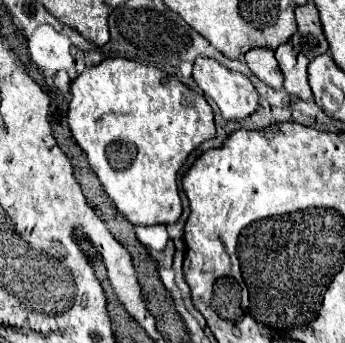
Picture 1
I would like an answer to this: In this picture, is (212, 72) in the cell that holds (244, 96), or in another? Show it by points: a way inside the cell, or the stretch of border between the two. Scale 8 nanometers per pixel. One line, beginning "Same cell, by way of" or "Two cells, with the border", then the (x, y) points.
Same cell, by way of (239, 105)

